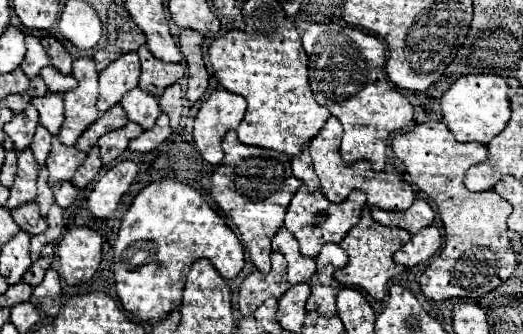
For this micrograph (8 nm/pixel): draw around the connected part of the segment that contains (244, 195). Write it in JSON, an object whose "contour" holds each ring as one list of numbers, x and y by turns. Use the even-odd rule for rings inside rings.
{"contour":[[229,130,223,138,223,152,225,158,213,172,213,186,211,196,217,206,231,218,231,224,237,226,253,264,267,274,271,270,269,254,271,254,271,240,275,232,283,226,283,218,293,194,303,186,291,172,289,156,269,148,247,146,239,142,235,130]]}

